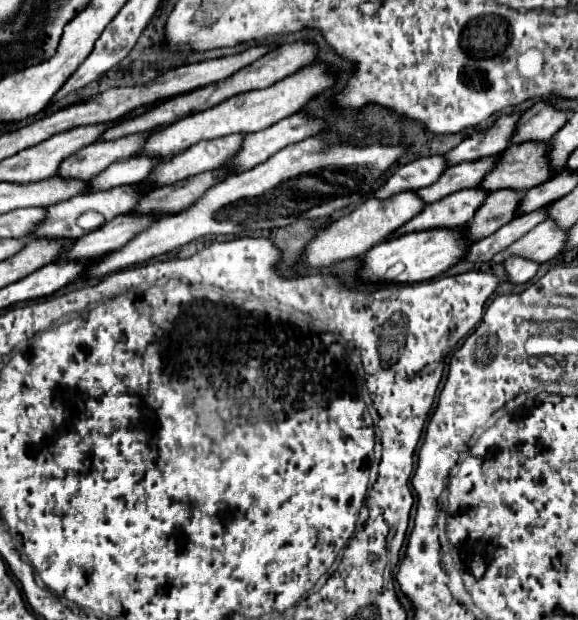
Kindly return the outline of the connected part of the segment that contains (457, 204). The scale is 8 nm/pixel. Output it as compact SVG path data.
M481 186L457 190L433 204L429 204L417 218L407 222L397 234L429 230L429 228L457 228L473 218L479 206L485 202L489 192Z

